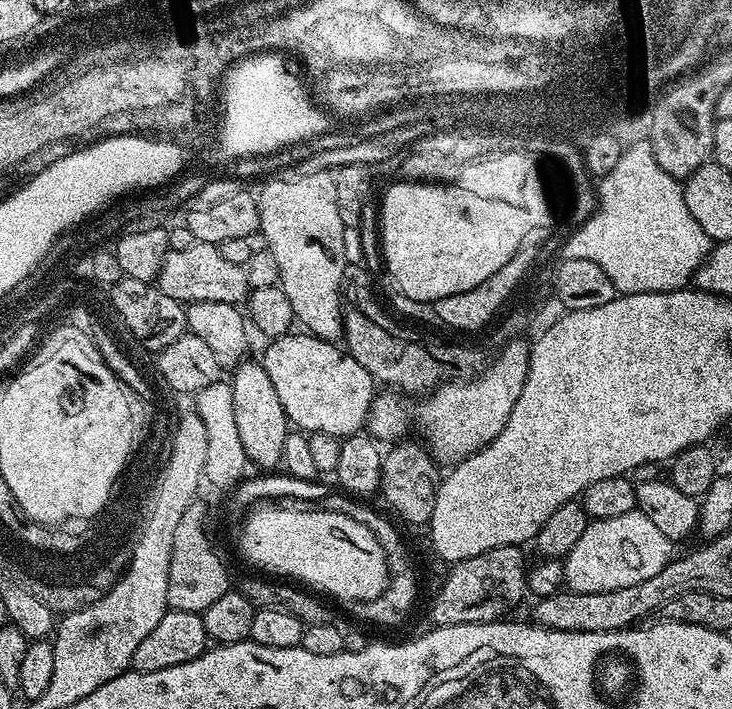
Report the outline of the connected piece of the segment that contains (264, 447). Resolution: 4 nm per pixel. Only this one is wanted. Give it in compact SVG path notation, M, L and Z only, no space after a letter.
M245 359L231 376L234 422L238 426L238 438L242 438L242 446L249 461L255 467L256 464L260 467L257 469L275 469L282 461L282 442L286 442L288 437L290 421L282 402L278 402L278 394L274 394L274 382L270 382L270 374L266 374L259 359Z

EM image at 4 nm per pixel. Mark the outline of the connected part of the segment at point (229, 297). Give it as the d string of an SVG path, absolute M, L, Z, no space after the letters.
M196 241L186 250L169 249L163 264L166 268L160 268L160 273L166 276L166 294L183 304L216 301L237 305L247 299L250 291L247 267L222 258L219 247L214 244Z

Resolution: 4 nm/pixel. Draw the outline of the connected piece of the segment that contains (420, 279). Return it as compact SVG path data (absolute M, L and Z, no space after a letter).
M400 182L404 184L392 184L384 192L384 205L380 208L380 228L384 231L384 260L388 263L388 272L392 275L394 283L400 287L399 295L408 297L417 302L435 302L446 298L450 294L462 294L462 290L474 290L478 282L486 282L490 274L502 270L510 258L514 258L517 250L529 239L530 233L527 230L529 219L525 217L524 211L507 209L501 203L489 203L489 200L479 199L470 190L457 186L452 182Z

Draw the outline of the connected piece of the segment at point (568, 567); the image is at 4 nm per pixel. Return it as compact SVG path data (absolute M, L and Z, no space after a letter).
M637 510L630 514L622 514L618 518L592 520L586 526L586 534L574 542L574 550L570 550L564 560L564 583L573 592L582 594L598 594L622 590L622 586L638 586L638 582L646 582L646 578L654 578L658 570L668 565L673 555L673 545Z

